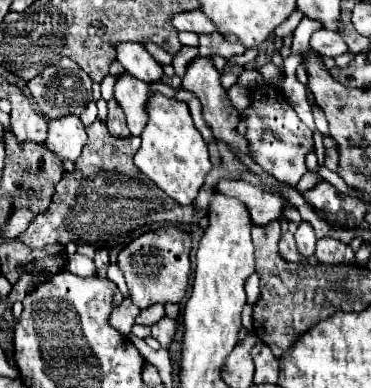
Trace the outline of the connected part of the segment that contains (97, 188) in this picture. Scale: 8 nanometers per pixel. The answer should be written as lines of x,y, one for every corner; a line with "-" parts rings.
96,121
94,125
90,125
86,129
88,133
88,141
82,149
82,157
78,157
76,161
76,171
72,173
64,173
62,179
56,185
56,191
52,195
52,203
50,207
40,213
38,217
34,217
28,225
28,229
24,233
20,233
16,237
16,241
24,243
24,245
32,245
32,249
44,249
48,245
68,245
70,241
76,245
88,243
94,249
114,249
116,245
122,245
128,235
132,231
136,231
142,225
150,225
150,223
198,223
200,219
208,217
208,209
200,209
200,207
182,207
176,201
172,201
164,191
160,191
154,183
150,183
150,179
146,179
144,175
140,177
138,169
132,163
134,153
140,147
140,137
126,137
126,139
116,139
112,137
108,131
106,123

